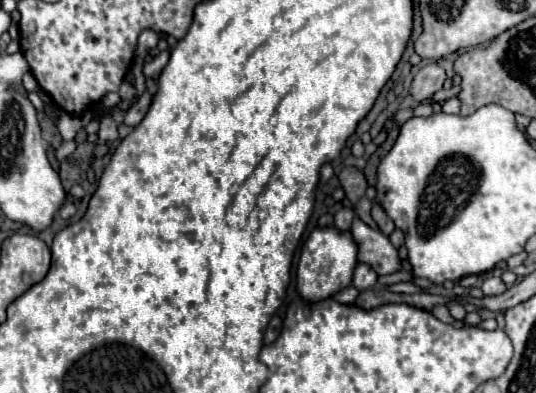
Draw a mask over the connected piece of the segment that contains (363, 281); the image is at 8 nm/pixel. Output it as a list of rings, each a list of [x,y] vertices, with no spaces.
[[[359,263],[355,267],[355,273],[353,273],[353,287],[359,289],[359,291],[363,291],[363,289],[373,287],[375,283],[377,283],[377,273],[371,267]]]

